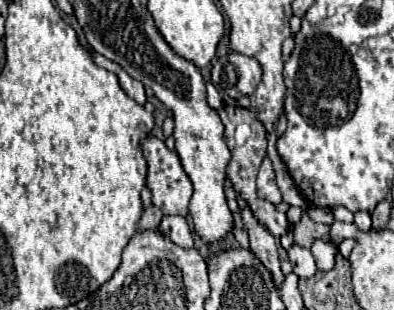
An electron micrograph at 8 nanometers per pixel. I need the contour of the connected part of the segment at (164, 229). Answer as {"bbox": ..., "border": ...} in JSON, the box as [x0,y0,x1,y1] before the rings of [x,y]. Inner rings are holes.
{"bbox":[159,216,193,250],"border":[[[165,216],[159,230],[165,238],[175,242],[177,246],[183,246],[185,250],[193,248],[193,236],[191,236],[189,224],[183,216]]]}

